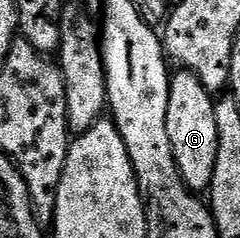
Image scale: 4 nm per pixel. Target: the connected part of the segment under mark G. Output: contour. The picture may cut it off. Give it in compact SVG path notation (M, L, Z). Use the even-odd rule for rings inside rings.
M184 70L174 71L169 82L167 138L171 138L171 154L175 154L175 162L183 182L193 193L204 193L215 174L215 154L219 154L219 130L215 127L215 96L201 85L195 74Z

